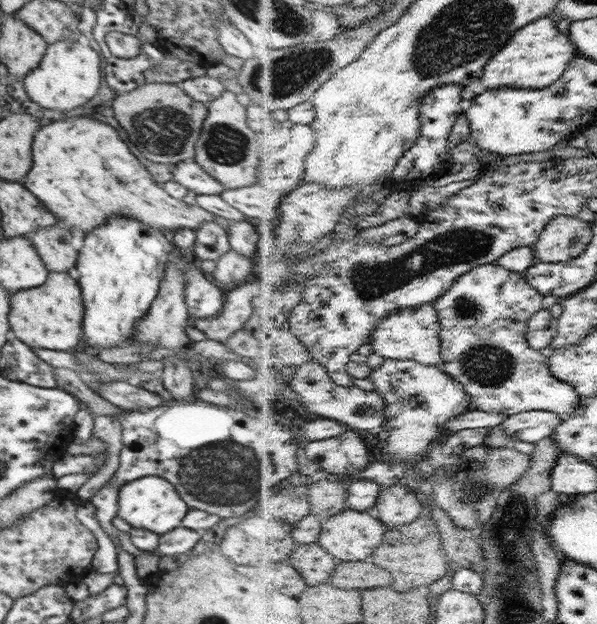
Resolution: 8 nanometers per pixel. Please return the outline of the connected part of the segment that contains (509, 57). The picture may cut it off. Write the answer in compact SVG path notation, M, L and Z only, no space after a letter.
M555 16L543 17L516 33L510 47L504 49L504 53L500 53L500 57L496 57L492 65L487 65L482 83L486 89L500 85L544 89L562 79L564 73L570 69L572 61L578 56L577 45L574 43L571 34L566 35L560 31Z

